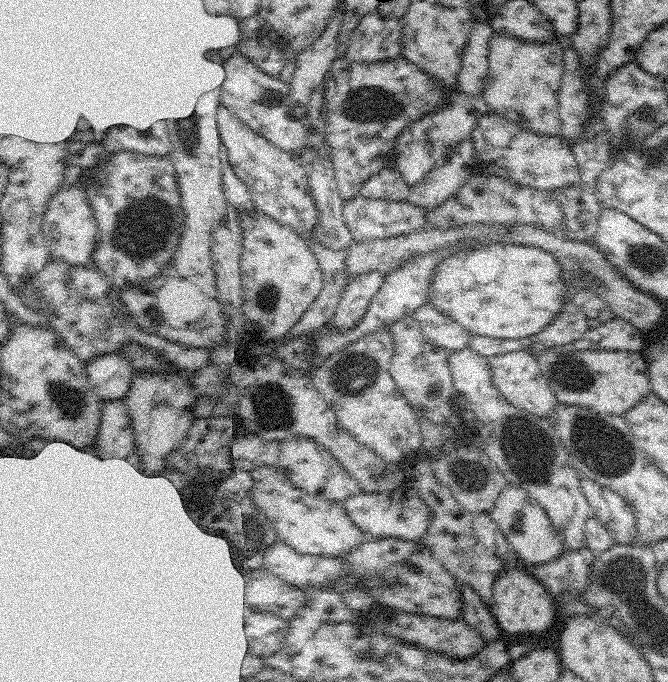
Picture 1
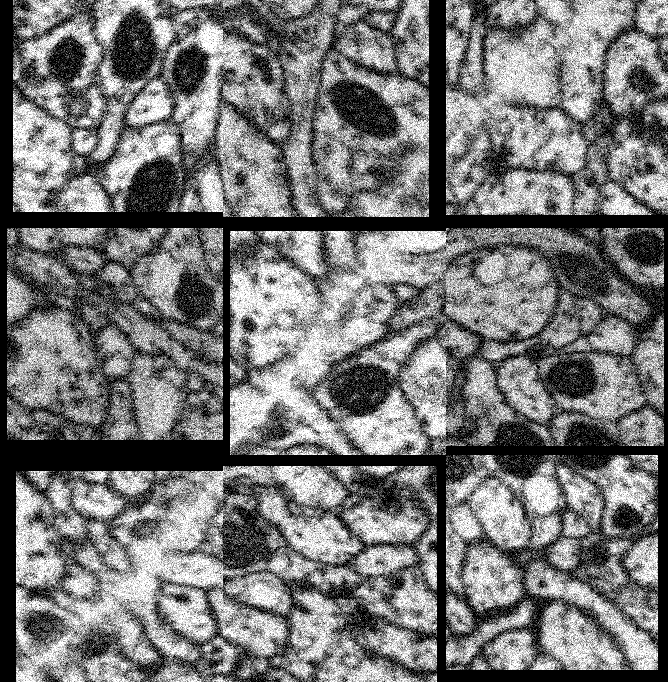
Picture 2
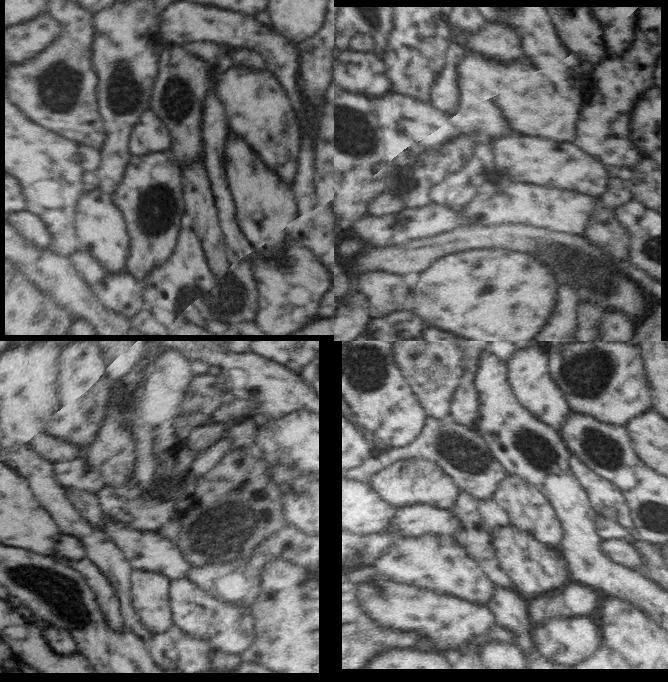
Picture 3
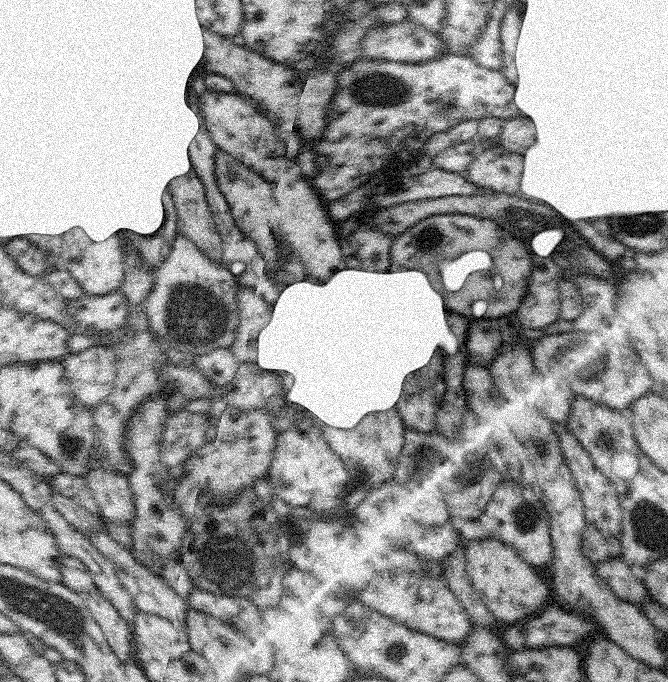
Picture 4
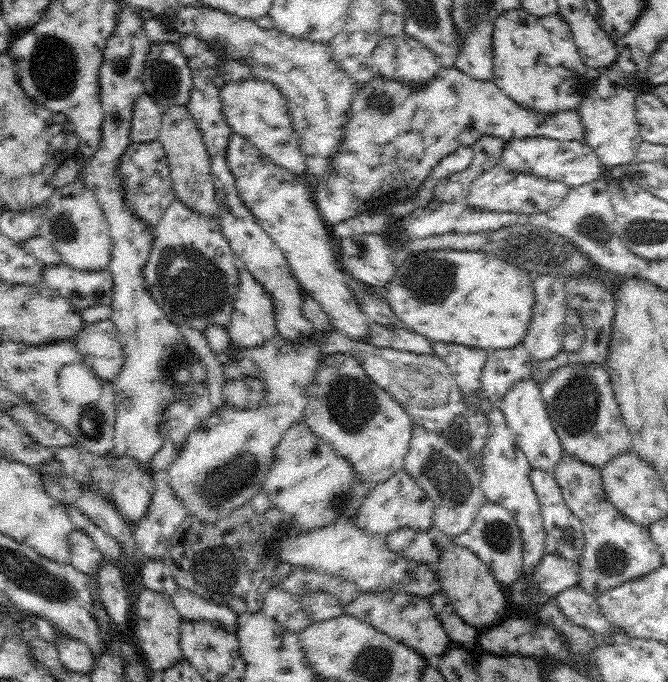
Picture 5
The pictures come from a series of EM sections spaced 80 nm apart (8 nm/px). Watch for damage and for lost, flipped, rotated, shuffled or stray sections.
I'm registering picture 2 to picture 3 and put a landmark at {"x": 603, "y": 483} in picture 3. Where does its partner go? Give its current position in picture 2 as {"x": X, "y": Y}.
{"x": 579, "y": 480}

